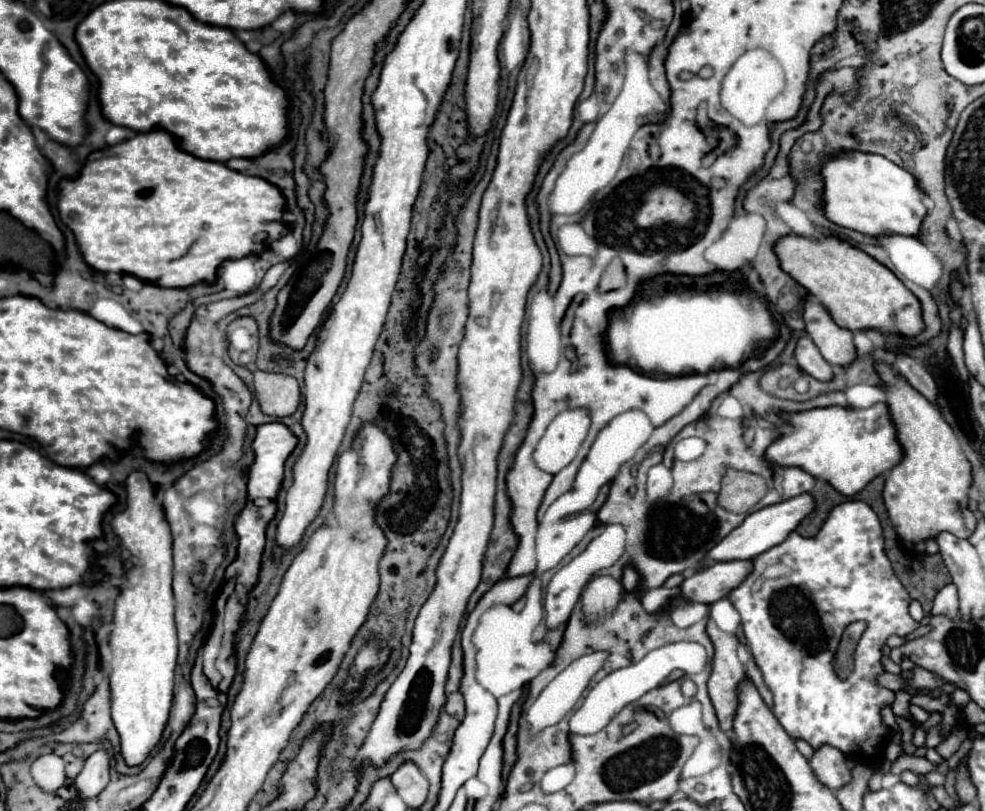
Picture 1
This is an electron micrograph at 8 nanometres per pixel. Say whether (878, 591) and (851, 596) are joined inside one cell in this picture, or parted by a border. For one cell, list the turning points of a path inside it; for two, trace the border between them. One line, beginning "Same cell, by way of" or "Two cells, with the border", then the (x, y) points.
Same cell, by way of (865, 590)

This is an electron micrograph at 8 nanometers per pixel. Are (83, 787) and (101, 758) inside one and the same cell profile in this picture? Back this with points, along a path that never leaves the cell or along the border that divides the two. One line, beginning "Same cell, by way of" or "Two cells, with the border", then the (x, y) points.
Same cell, by way of (94, 773)

